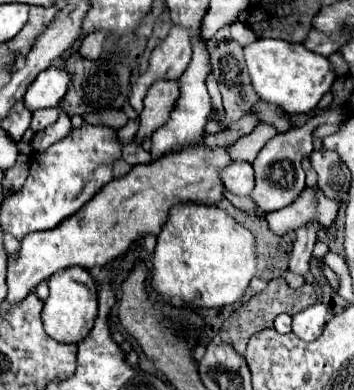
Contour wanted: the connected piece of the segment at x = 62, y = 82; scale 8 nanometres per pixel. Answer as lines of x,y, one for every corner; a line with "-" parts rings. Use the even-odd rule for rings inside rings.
52,65
34,79
34,83
24,95
24,103
30,111
56,107
60,99
66,95
70,83
72,83
72,77
68,69

